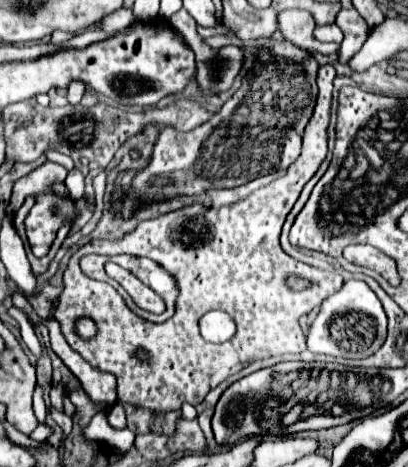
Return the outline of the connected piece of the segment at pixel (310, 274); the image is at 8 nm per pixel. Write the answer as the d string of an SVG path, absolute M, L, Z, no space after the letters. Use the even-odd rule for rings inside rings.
M323 65L319 69L319 77L317 77L317 85L319 85L317 107L315 107L315 113L313 113L307 129L305 129L305 135L303 135L303 151L301 151L299 159L287 169L287 173L283 177L275 179L267 187L253 191L247 199L243 199L235 205L227 205L227 207L219 207L219 209L213 209L213 207L203 209L203 205L187 205L187 207L181 207L179 211L171 211L167 215L159 215L151 221L139 223L123 239L117 239L117 241L93 239L70 258L63 274L64 289L58 297L58 306L53 309L53 317L61 323L63 335L67 337L69 345L89 365L93 365L95 369L101 369L101 371L109 371L117 377L117 393L119 393L121 403L131 403L135 407L145 407L145 409L159 411L159 413L181 409L181 405L185 401L191 403L191 405L199 405L213 387L223 383L227 377L239 373L249 363L259 361L259 359L267 359L267 357L273 357L273 355L303 353L307 349L306 336L301 331L299 319L303 315L307 315L313 307L321 305L321 301L325 301L329 295L337 293L343 285L343 279L337 273L321 271L321 269L309 267L309 265L289 257L279 245L279 233L281 233L285 217L293 209L301 189L315 175L315 171L319 169L319 165L323 163L323 159L327 155L327 127L329 127L329 117L331 117L333 79L335 79L335 67ZM223 211L241 211L241 213L253 211L255 215L253 215L253 221L249 219L249 225L247 225L247 217L243 221L243 215L241 215L241 219L237 221L237 229L231 229L231 227L227 229L227 219L223 219ZM124 253L149 257L155 263L163 265L175 277L175 281L179 285L177 311L165 323L157 325L157 323L151 323L151 321L137 317L111 285L95 279L87 279L79 266L81 258L85 255L119 255ZM289 275L297 275L297 277L311 281L311 287L307 287L303 291L291 291L285 285L287 283L285 279ZM211 309L229 311L229 315L235 319L237 335L231 341L221 343L221 345L213 345L213 343L207 343L205 339L201 339L199 319ZM81 317L89 317L89 319L95 321L95 325L97 325L95 339L79 339L79 335L75 335L75 323ZM139 349L143 349L147 353L147 361L137 359Z

